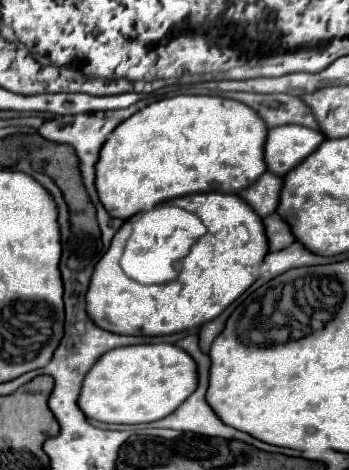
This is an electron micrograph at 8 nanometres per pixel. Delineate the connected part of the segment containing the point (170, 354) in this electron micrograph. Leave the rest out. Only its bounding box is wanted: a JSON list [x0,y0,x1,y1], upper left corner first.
[78,344,196,424]

